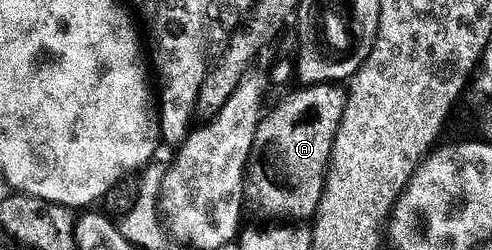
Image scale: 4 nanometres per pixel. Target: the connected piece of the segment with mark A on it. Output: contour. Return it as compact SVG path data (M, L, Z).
M340 83L311 84L298 89L262 115L245 177L246 201L253 203L255 211L275 216L279 222L309 222L316 217L347 95Z

